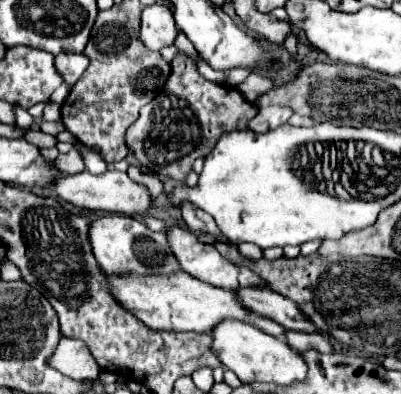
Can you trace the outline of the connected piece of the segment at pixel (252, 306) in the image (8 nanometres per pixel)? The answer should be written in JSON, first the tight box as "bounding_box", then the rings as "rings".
{"bounding_box":[236,289,316,333],"rings":[[[236,289],[240,293],[240,301],[244,301],[244,309],[250,313],[268,317],[280,323],[284,329],[316,333],[316,327],[300,313],[294,301],[282,297],[272,289]]]}

